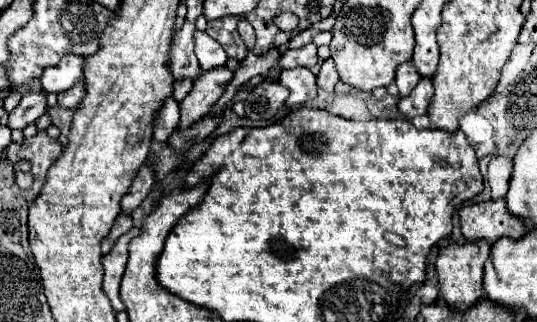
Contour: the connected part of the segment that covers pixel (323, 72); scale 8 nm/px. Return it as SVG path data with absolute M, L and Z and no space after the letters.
M328 58L322 62L320 66L320 74L318 74L318 86L326 92L334 92L334 86L338 82L338 74L334 70L334 62Z

